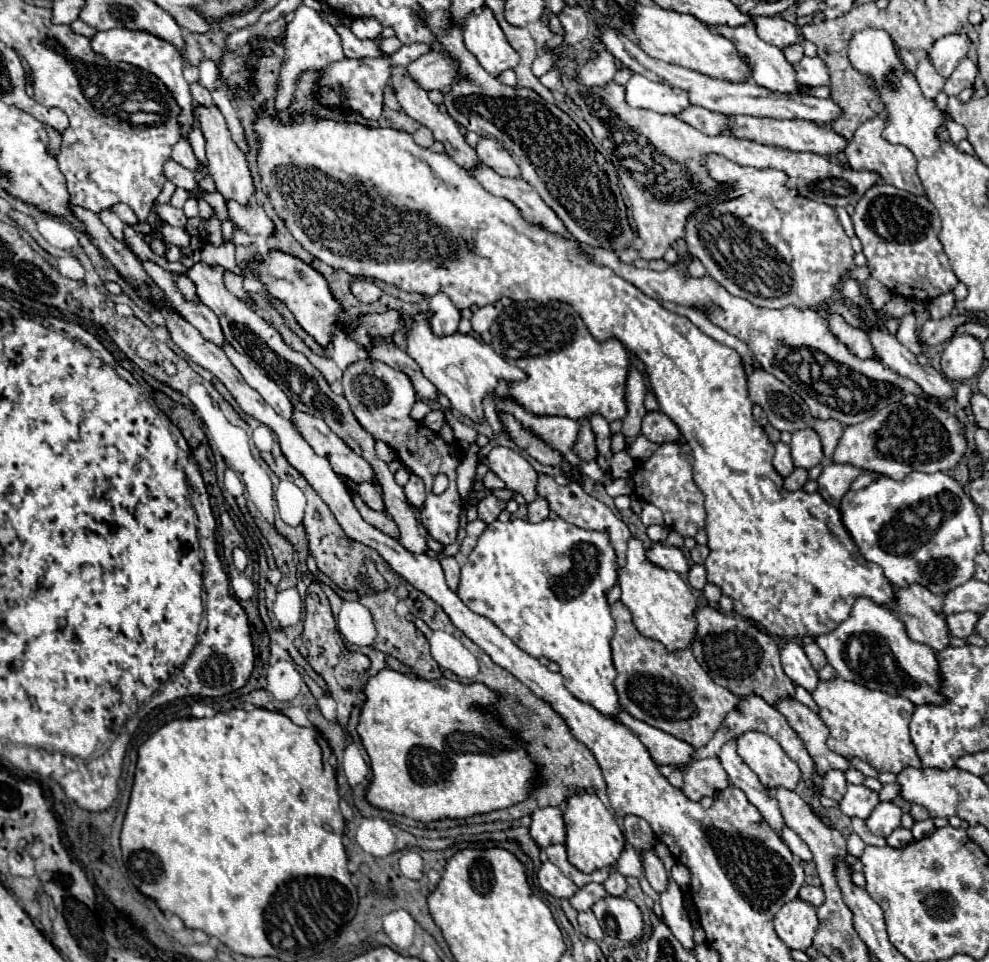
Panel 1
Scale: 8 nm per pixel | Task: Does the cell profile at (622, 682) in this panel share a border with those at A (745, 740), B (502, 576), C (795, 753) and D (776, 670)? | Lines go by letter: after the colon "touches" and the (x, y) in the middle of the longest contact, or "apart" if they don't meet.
A: apart
B: touches (612, 659)
C: touches (720, 725)
D: touches (709, 674)

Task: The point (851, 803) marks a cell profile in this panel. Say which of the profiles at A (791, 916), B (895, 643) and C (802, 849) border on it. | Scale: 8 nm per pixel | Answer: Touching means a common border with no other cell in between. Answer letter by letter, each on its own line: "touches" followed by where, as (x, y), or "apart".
A: apart
B: apart
C: apart

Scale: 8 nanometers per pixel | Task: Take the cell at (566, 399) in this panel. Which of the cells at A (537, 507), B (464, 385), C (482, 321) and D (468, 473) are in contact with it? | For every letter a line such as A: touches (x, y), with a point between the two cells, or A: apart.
A: apart
B: touches (507, 363)
C: touches (492, 323)
D: apart

